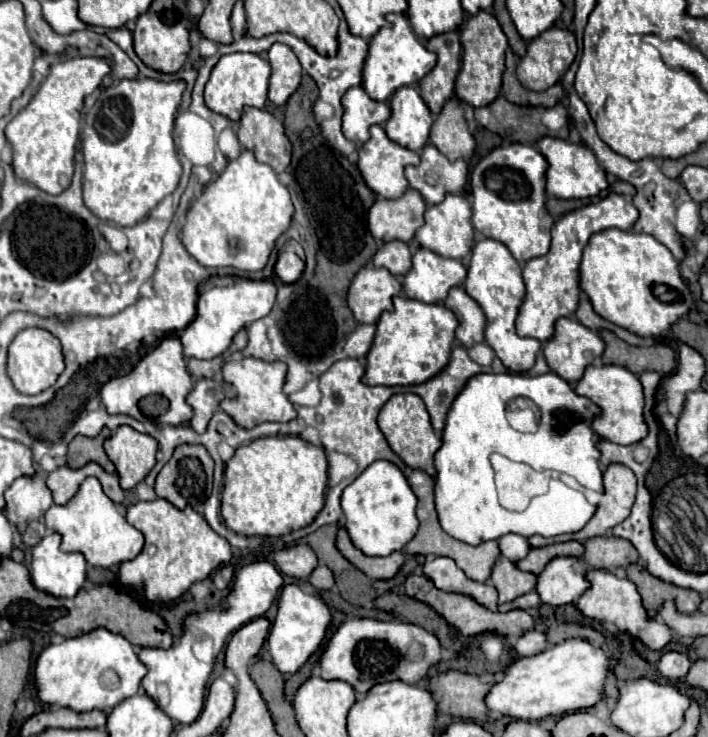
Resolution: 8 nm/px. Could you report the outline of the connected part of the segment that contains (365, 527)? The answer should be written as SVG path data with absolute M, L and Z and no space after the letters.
M377 460L365 468L341 496L341 508L345 514L345 528L353 544L367 556L389 556L401 550L417 532L419 520L415 514L417 496L403 472L387 460Z

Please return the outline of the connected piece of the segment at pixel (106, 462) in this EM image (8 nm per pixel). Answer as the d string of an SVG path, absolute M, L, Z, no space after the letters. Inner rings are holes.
M105 428L99 436L95 438L87 438L87 436L75 436L75 440L69 444L69 452L67 452L67 466L69 468L81 468L87 462L97 462L105 472L113 474L115 466L113 462L107 458L105 450L103 450L103 442L111 436L111 432Z

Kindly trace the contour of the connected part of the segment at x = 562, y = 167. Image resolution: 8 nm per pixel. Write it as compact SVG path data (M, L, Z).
M543 138L539 140L539 150L549 162L547 170L547 192L557 198L591 198L601 190L607 190L605 170L599 166L595 154L585 144L573 144L561 138Z

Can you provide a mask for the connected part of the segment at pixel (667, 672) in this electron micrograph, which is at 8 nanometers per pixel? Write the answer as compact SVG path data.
M665 652L657 664L659 672L671 680L683 680L691 668L691 660L683 652Z

